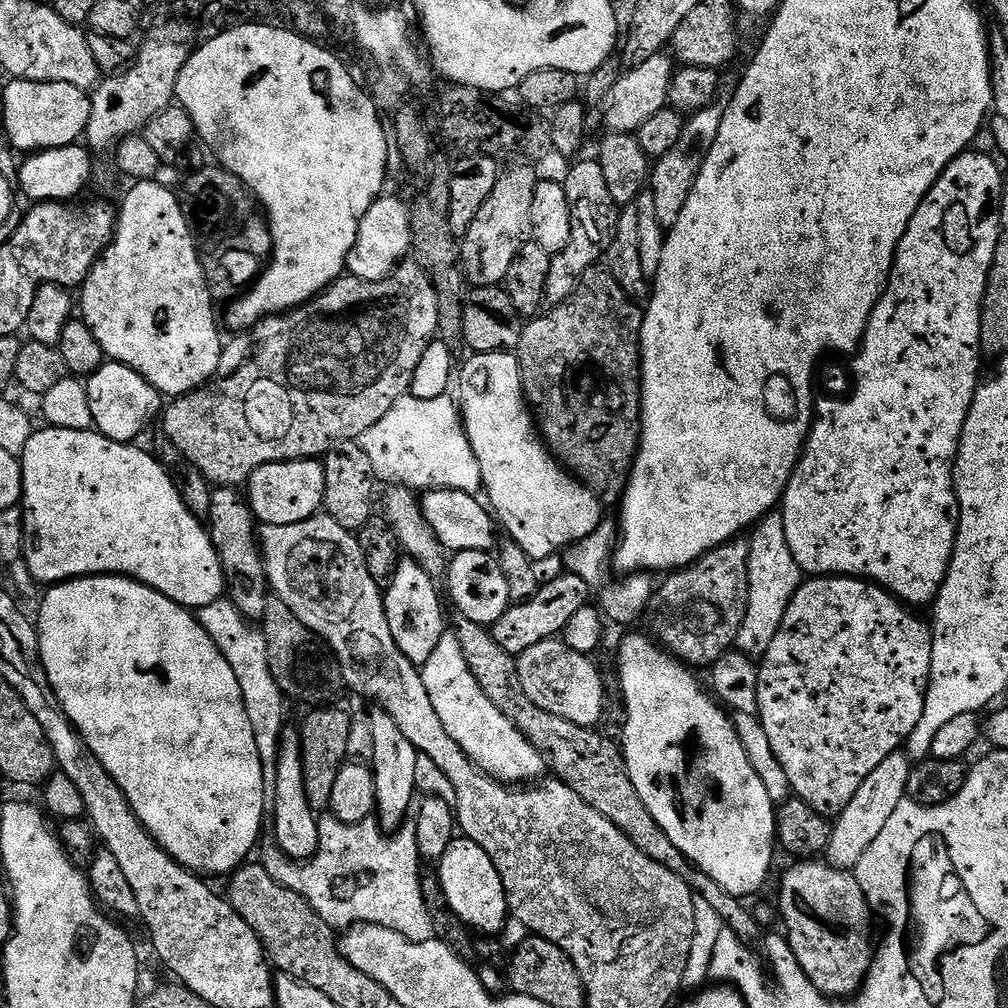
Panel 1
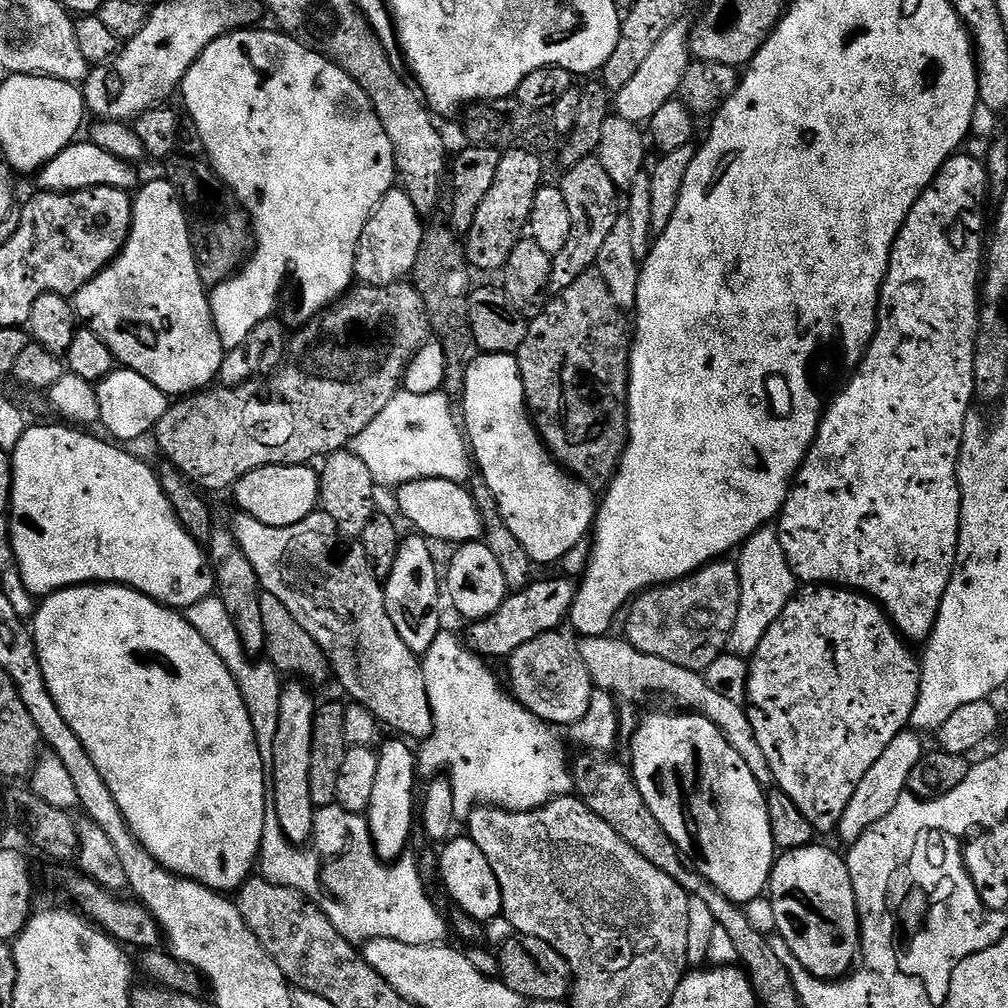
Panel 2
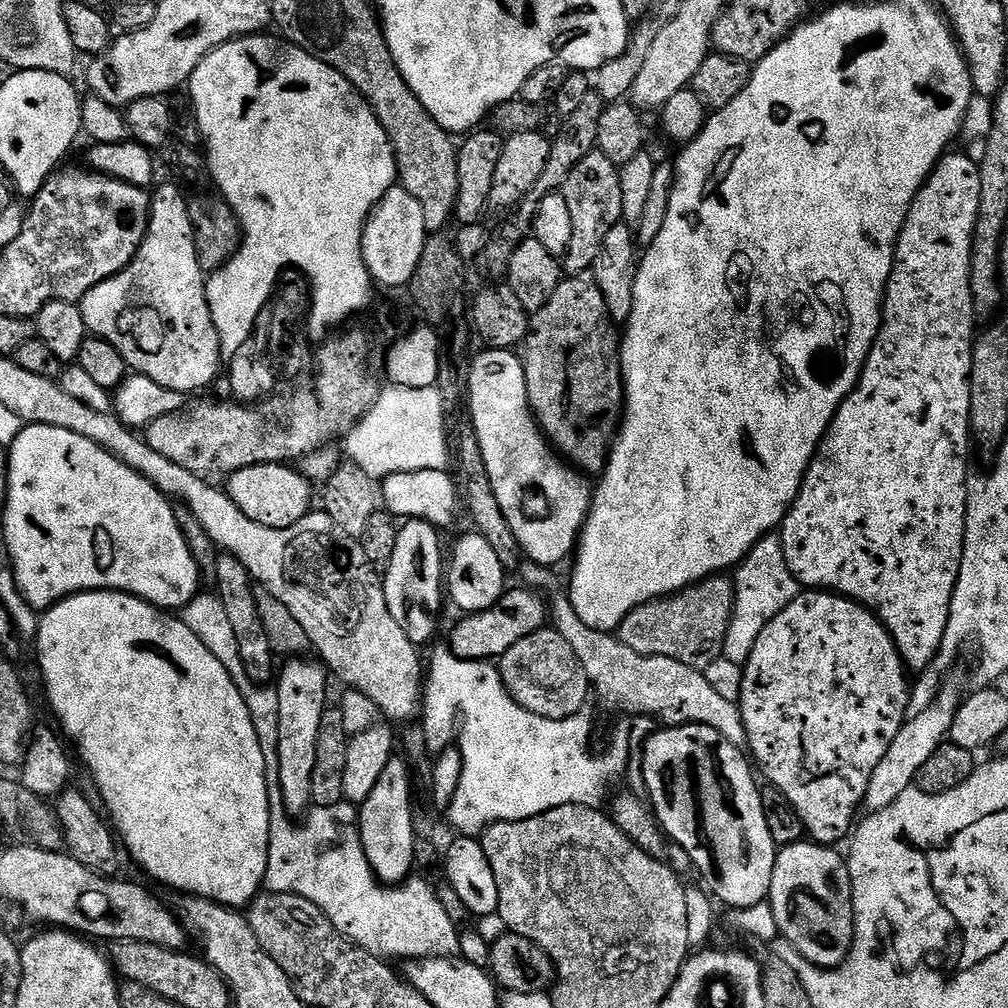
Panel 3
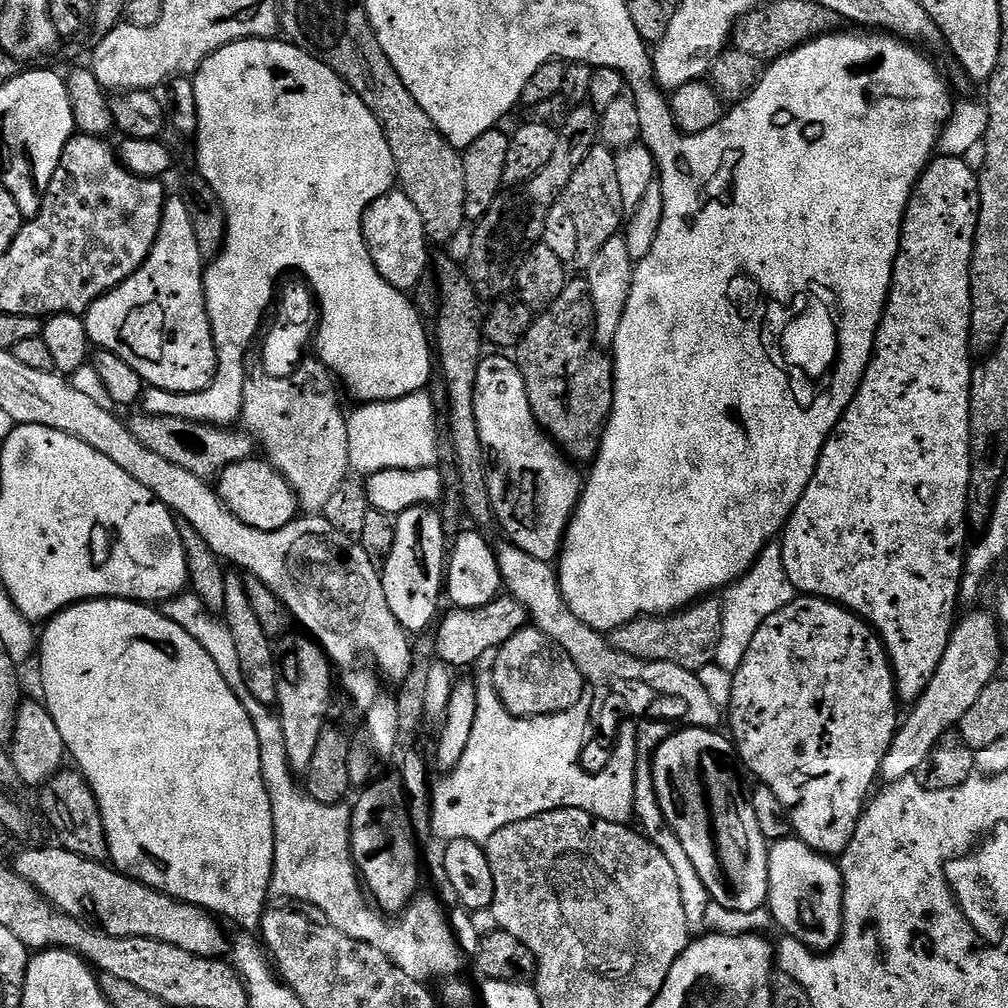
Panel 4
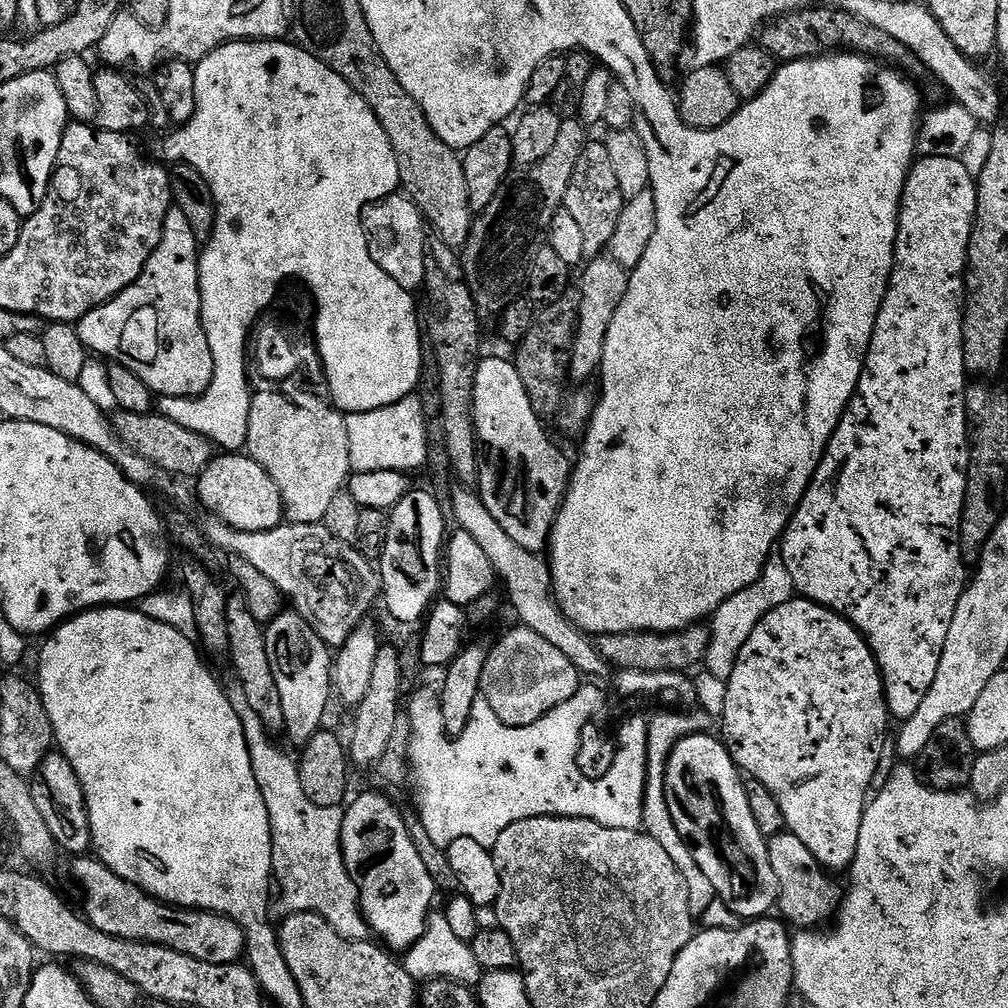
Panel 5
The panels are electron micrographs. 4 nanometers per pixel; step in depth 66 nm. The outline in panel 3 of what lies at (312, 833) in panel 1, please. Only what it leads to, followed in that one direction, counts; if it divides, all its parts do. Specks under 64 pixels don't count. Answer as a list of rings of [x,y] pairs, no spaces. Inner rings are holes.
[[[292,658],[287,661],[284,669],[279,669],[278,678],[274,687],[278,694],[278,762],[279,762],[279,785],[282,786],[283,805],[289,816],[293,818],[305,815],[312,804],[312,786],[315,765],[315,755],[317,754],[318,734],[322,726],[322,714],[328,700],[328,680],[329,673],[323,663],[309,658]]]

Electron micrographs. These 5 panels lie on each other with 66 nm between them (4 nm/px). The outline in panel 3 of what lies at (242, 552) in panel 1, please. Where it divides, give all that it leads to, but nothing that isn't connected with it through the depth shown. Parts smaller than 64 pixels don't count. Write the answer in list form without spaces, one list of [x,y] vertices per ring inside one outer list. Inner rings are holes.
[[[220,554],[217,558],[217,582],[214,585],[222,606],[226,606],[226,615],[233,626],[234,638],[237,639],[238,650],[242,657],[242,664],[246,666],[246,674],[255,684],[267,685],[271,681],[271,674],[276,670],[276,655],[270,646],[270,640],[263,629],[262,620],[258,615],[256,588],[252,575],[238,562],[236,556]]]

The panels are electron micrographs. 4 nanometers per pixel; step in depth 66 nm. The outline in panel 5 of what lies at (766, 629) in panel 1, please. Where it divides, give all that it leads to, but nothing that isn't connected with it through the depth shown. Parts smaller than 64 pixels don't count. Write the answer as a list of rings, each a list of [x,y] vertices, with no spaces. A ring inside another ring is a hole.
[[[774,554],[768,559],[767,566],[762,570],[762,574],[746,590],[738,590],[734,598],[726,598],[722,606],[712,613],[710,617],[710,646],[704,655],[703,667],[715,678],[727,681],[730,674],[734,674],[734,666],[738,662],[738,654],[742,646],[754,634],[758,622],[770,614],[778,606],[790,602],[797,595],[794,578],[790,578],[790,570],[786,570],[784,558],[779,554]]]

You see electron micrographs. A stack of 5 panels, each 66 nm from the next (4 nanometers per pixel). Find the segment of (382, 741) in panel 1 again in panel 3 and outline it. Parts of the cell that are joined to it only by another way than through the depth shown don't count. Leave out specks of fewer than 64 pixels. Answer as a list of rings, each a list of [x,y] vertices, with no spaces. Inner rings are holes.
[[[394,758],[386,762],[386,770],[374,785],[370,798],[359,805],[360,837],[366,862],[370,862],[372,873],[385,886],[403,884],[413,875],[415,865],[414,829],[411,826],[411,802],[414,793],[412,776],[408,773],[410,764],[404,758]]]

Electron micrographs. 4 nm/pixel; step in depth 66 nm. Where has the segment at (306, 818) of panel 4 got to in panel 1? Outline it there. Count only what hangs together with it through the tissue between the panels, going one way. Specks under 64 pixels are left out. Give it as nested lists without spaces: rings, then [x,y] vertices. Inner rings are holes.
[[[221,598],[210,602],[210,606],[198,609],[201,626],[210,634],[210,638],[218,646],[218,650],[230,662],[230,670],[234,670],[234,678],[238,678],[238,686],[242,690],[242,698],[246,706],[246,714],[250,718],[250,726],[254,730],[254,738],[258,742],[258,754],[262,762],[262,782],[264,783],[264,815],[272,818],[275,814],[275,782],[277,781],[278,752],[280,734],[286,727],[284,721],[284,704],[286,697],[281,692],[278,682],[274,682],[274,674],[270,670],[270,658],[266,650],[266,638],[263,631],[253,621],[248,620],[234,606],[231,600]],[[331,814],[324,815],[319,817],[320,844],[316,855],[307,862],[287,856],[275,839],[263,841],[258,860],[266,874],[270,874],[276,884],[306,898],[311,908],[333,930],[347,930],[358,924],[377,924],[414,942],[433,939],[430,914],[422,898],[422,859],[415,835],[387,836],[376,818],[344,824]]]

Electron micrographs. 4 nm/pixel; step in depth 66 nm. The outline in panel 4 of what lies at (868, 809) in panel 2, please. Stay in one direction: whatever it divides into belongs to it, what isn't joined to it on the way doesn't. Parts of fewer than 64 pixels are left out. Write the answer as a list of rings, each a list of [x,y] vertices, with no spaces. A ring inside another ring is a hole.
[[[991,611],[988,612],[972,612],[969,616],[961,615],[957,619],[946,646],[946,654],[942,654],[942,662],[930,686],[926,686],[919,700],[911,705],[912,713],[905,720],[903,717],[896,729],[896,736],[880,767],[880,776],[886,778],[885,781],[901,780],[916,773],[918,766],[926,762],[926,754],[934,750],[945,733],[959,725],[966,710],[978,702],[978,694],[982,694],[982,690],[986,690],[986,686],[997,679],[1002,633],[997,617]]]

